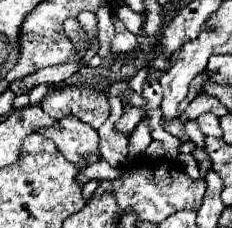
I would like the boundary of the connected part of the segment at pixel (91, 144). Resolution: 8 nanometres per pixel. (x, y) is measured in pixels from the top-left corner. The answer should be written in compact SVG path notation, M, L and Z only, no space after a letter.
M64 117L58 121L60 127L40 129L40 133L56 143L62 155L72 163L84 163L92 153L98 153L98 135L92 127L76 117Z

